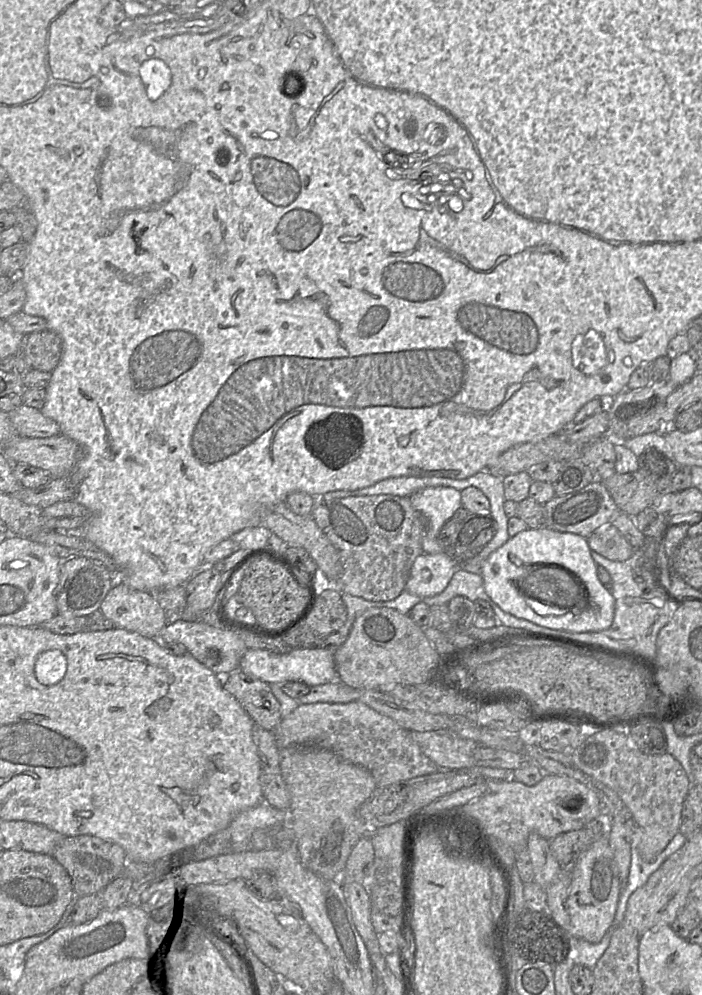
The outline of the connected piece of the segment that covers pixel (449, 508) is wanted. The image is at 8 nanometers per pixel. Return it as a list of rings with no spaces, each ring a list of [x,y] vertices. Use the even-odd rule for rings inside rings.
[[[427,487],[409,498],[412,506],[428,520],[428,528],[422,540],[423,552],[445,552],[438,535],[445,522],[462,506],[461,492],[452,487]]]

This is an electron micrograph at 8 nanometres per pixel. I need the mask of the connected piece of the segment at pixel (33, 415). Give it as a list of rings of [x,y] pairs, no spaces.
[[[20,405],[8,413],[18,434],[27,438],[48,438],[61,434],[59,425],[40,410]]]

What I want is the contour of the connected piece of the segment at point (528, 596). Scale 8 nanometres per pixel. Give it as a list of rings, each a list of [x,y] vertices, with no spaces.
[[[547,527],[524,530],[510,537],[485,560],[481,577],[490,599],[504,612],[537,625],[569,632],[598,632],[612,624],[615,600],[597,577],[597,564],[591,556],[587,538]]]

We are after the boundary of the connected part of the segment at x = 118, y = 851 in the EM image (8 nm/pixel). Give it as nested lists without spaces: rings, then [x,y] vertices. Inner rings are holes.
[[[89,834],[65,837],[51,856],[69,874],[75,897],[101,892],[109,882],[123,873],[127,863],[126,853],[119,844]]]

